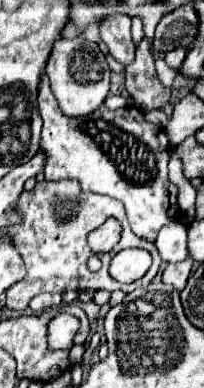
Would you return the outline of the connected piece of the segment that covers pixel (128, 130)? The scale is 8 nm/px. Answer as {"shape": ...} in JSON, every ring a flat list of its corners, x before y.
{"shape":[[43,75,39,83,39,113,43,117,43,133,41,133,41,147,47,151,49,161,45,167,47,181,59,179,75,179,79,181,81,189,87,193,99,193,119,199,125,205,129,225,133,233,141,239,155,241,159,227,169,223,171,219,179,217,177,205,177,187,167,179,167,163,169,163,169,139,161,127,149,123,141,109,137,107,123,107,123,109,107,109,105,105,99,111,93,111,87,117,67,117,59,111,59,105,49,89,49,79]]}

